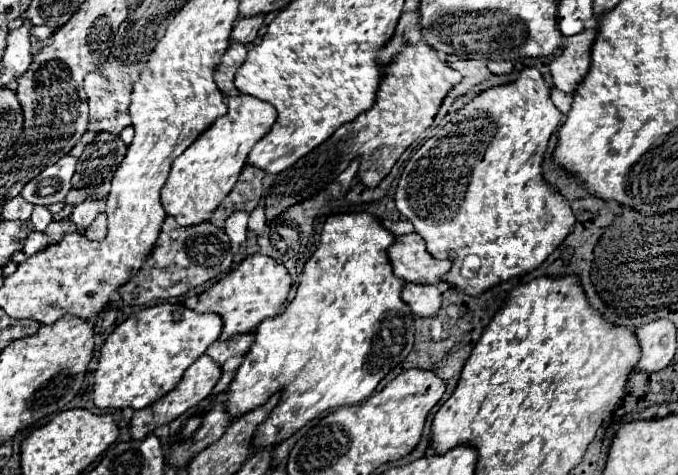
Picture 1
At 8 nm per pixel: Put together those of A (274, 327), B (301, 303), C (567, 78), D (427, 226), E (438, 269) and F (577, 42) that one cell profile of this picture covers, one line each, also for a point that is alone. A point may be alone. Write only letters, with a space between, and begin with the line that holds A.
A B
C F
D
E

